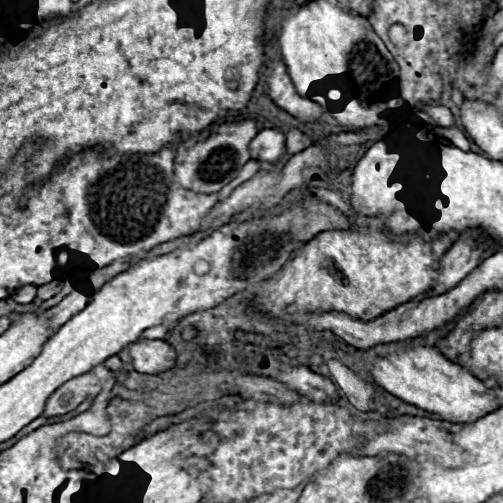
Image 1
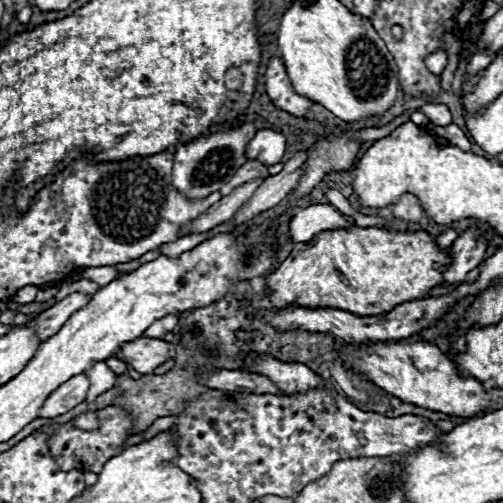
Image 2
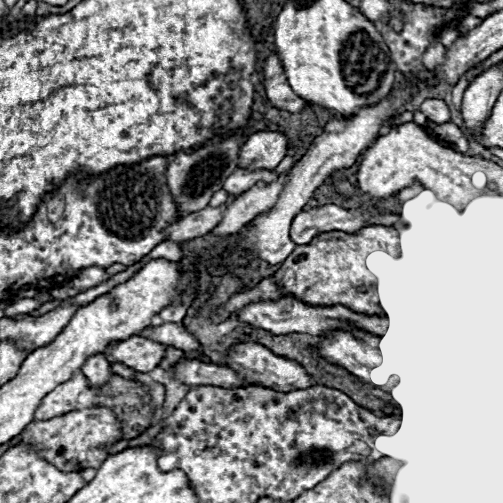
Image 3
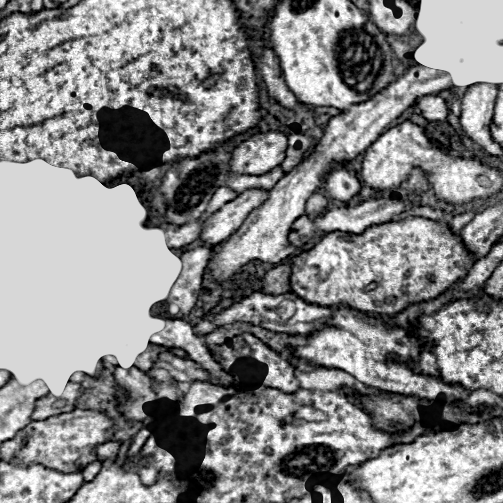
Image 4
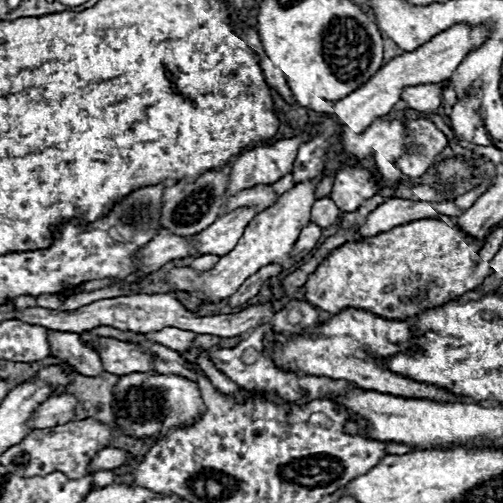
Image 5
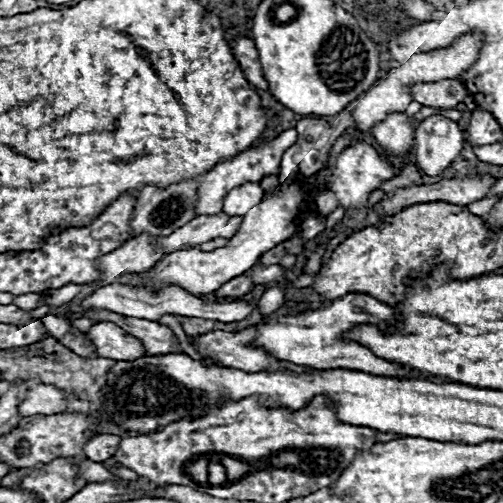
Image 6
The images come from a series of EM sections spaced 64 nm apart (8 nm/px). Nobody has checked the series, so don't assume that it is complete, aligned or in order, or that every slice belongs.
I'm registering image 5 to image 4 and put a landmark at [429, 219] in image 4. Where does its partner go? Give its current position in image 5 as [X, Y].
[437, 226]

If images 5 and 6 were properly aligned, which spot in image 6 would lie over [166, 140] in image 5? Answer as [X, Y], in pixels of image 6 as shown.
[148, 140]

